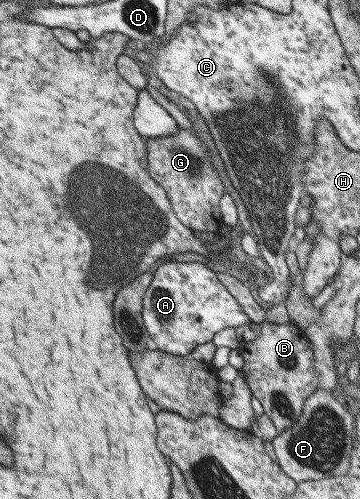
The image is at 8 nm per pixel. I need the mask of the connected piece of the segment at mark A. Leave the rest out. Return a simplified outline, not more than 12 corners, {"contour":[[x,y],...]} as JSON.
{"contour":[[167,261],[144,291],[154,347],[186,356],[251,322],[214,272]]}

